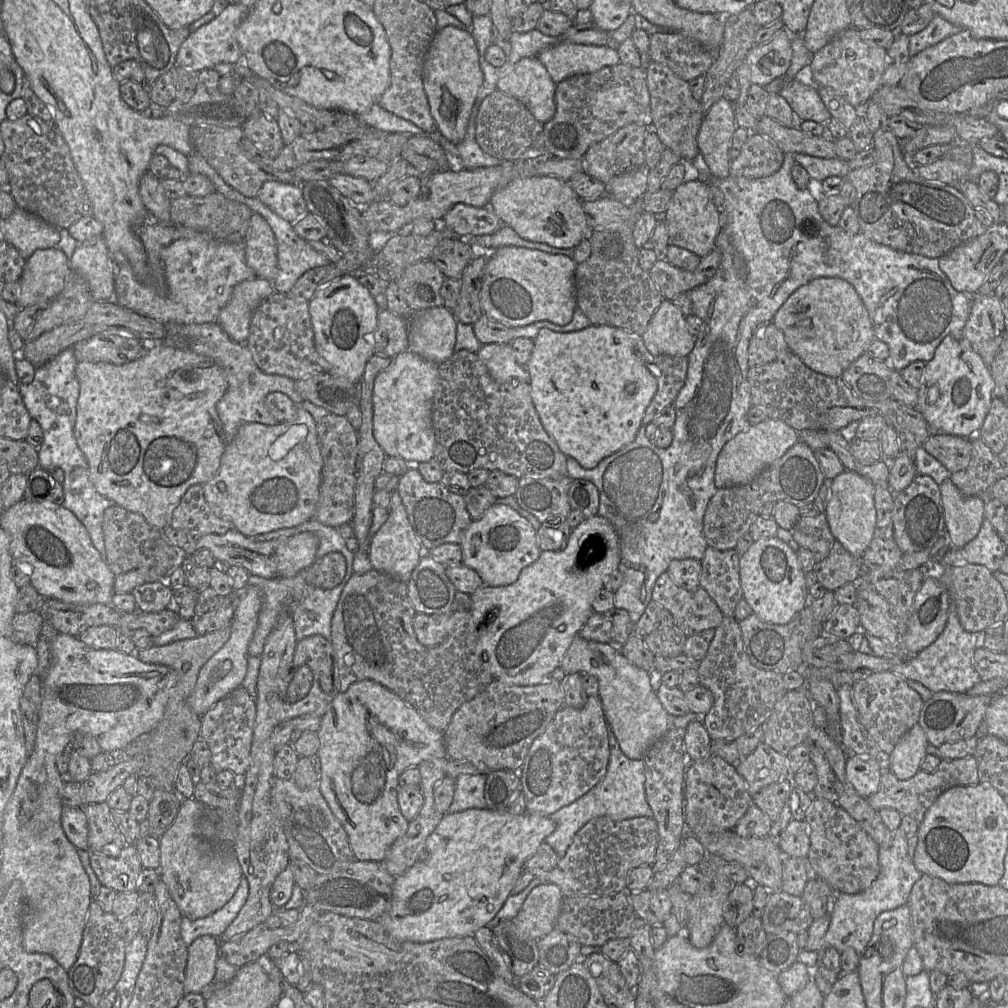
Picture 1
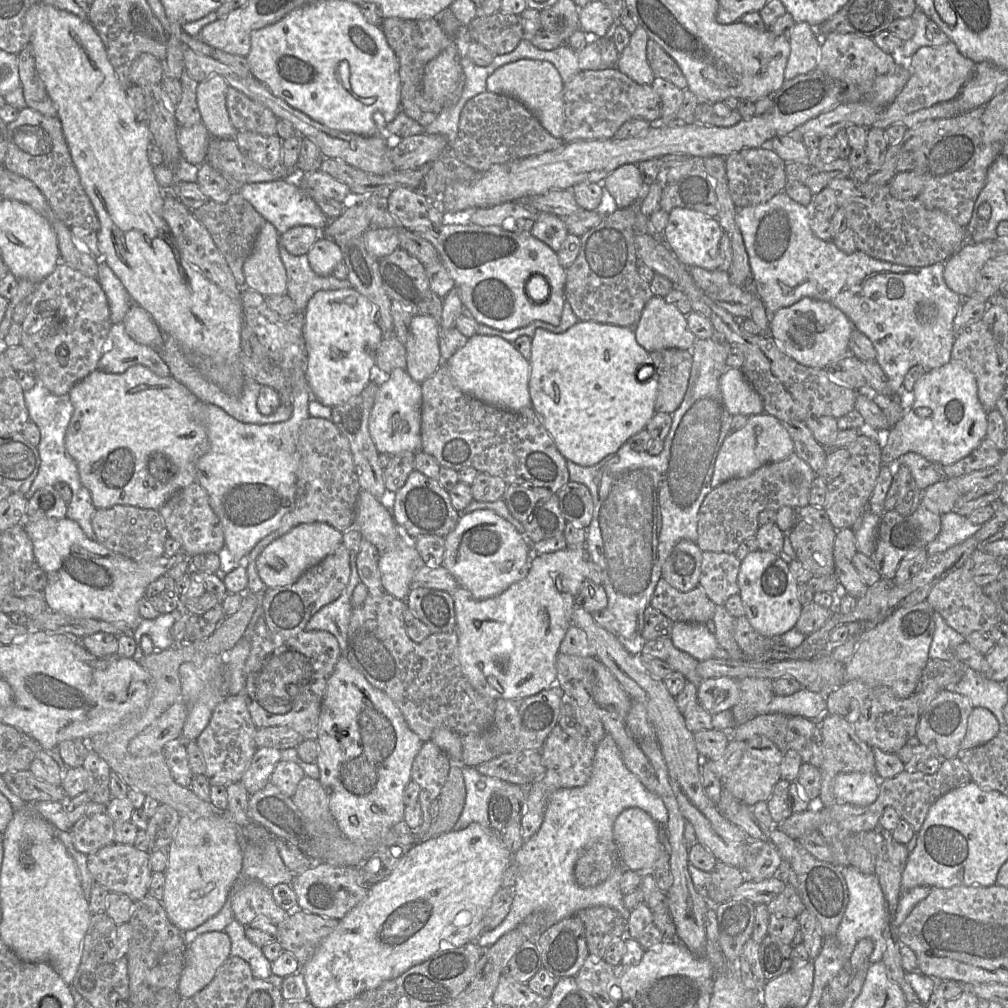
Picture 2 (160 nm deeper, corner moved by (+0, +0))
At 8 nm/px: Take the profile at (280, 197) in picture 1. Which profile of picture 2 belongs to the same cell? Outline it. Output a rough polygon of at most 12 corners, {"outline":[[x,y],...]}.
{"outline":[[286,179],[237,190],[279,234],[330,219]]}

